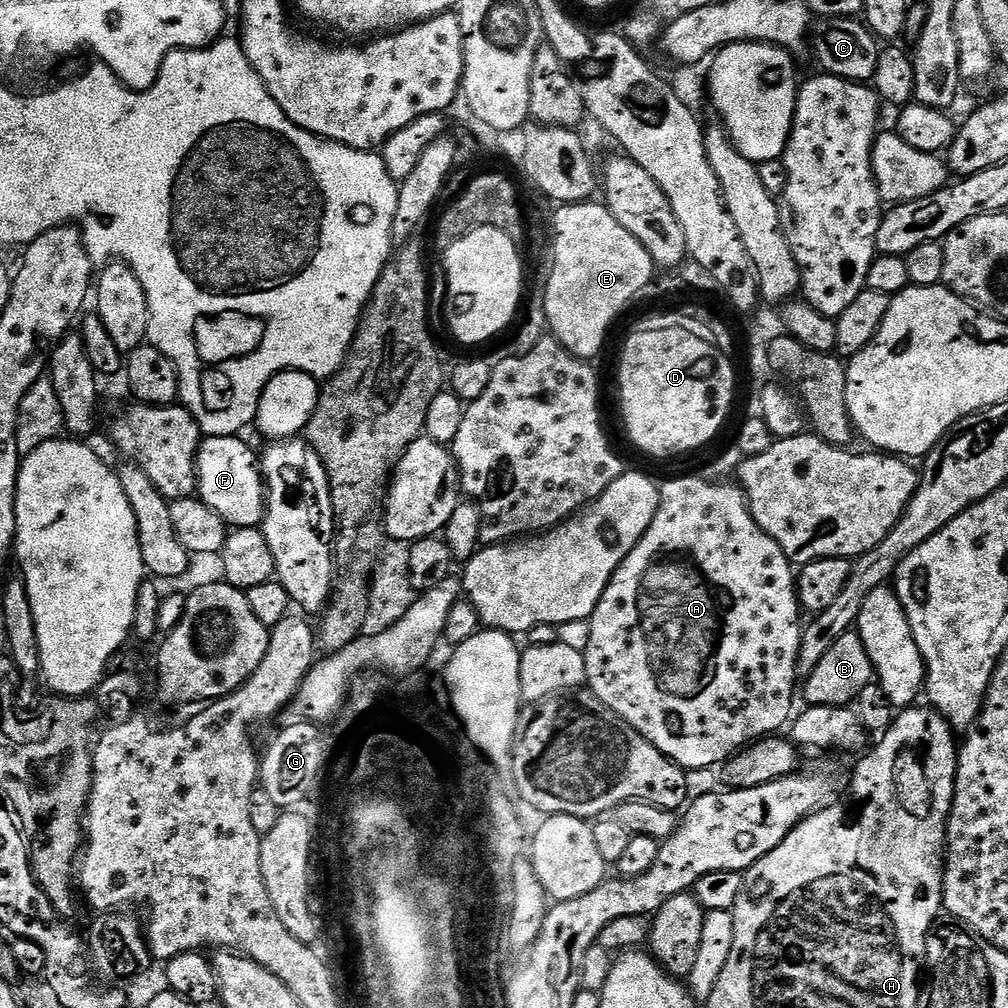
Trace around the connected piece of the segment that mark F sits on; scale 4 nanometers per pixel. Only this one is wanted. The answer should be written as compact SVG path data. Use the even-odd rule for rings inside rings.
M204 436L200 441L200 449L196 455L196 486L199 499L210 506L228 524L229 529L260 528L264 522L266 507L266 481L260 471L260 456L246 441L235 436Z

